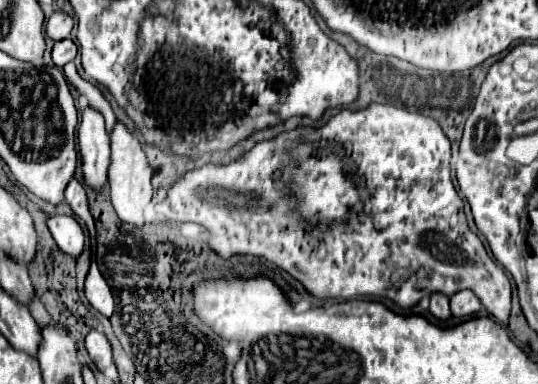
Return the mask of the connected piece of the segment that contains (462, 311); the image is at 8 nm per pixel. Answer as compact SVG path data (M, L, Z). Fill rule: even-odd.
M460 291L450 297L450 311L454 317L470 317L480 311L480 301L470 291Z

